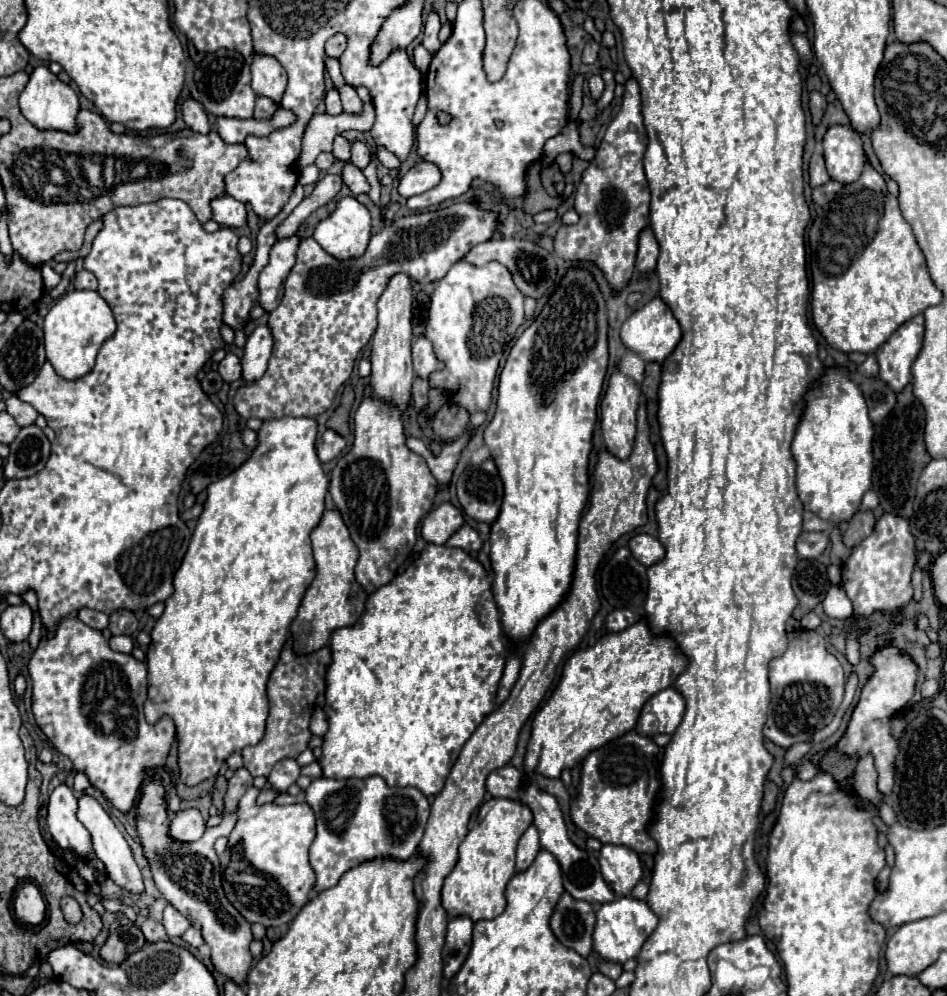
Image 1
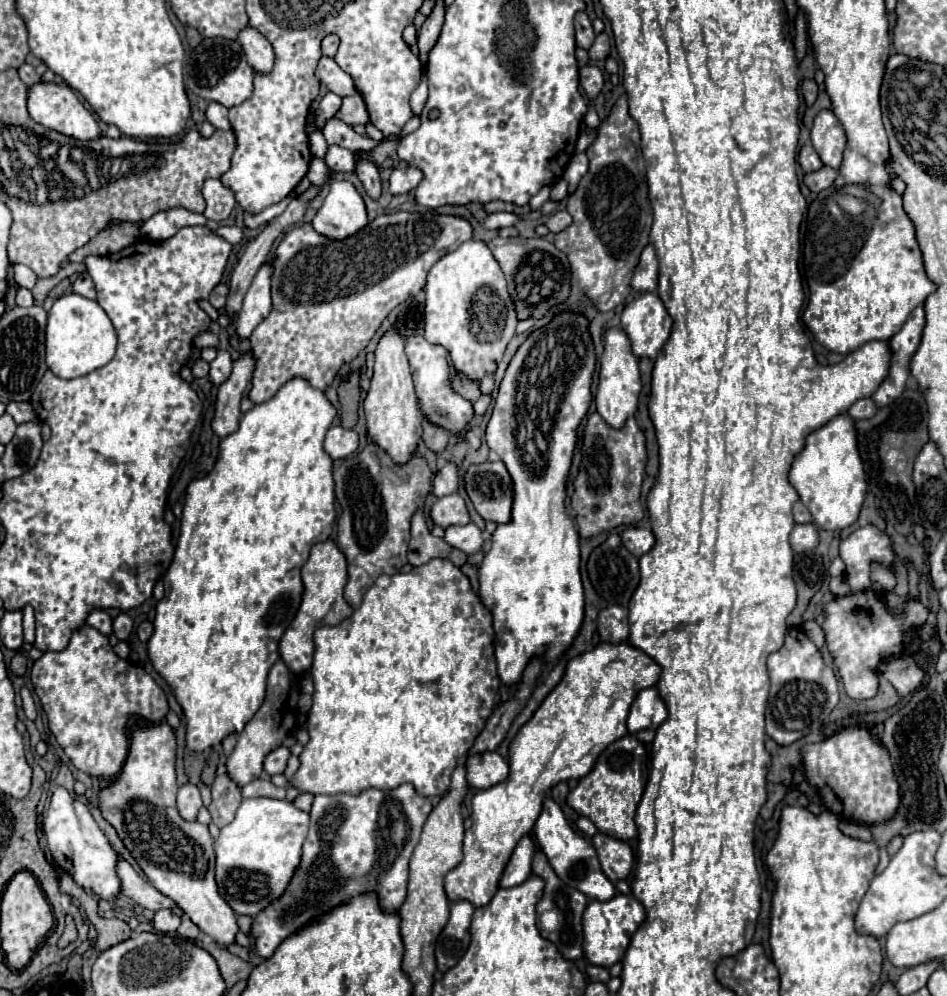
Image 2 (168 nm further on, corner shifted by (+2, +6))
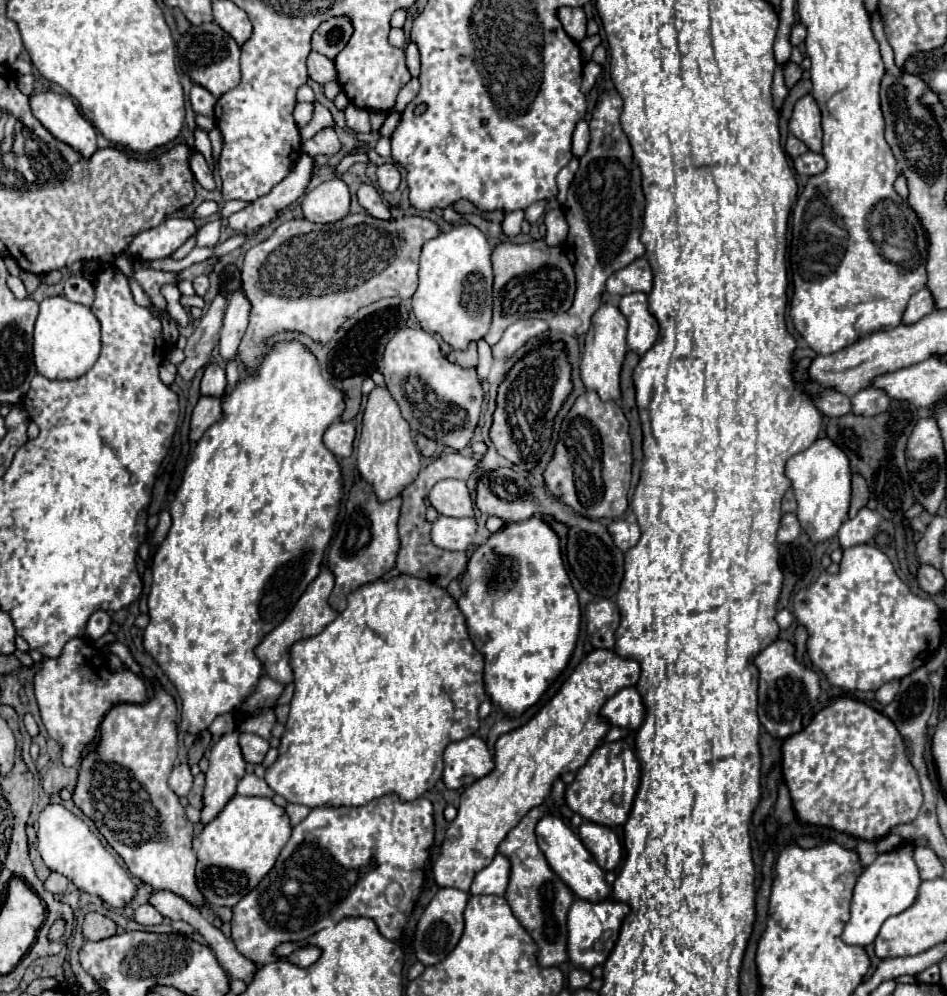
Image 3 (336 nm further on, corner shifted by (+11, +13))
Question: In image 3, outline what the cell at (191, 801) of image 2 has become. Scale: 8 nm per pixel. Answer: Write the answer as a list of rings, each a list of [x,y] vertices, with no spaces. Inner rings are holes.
[[[183,763],[183,765],[179,765],[171,771],[169,787],[175,791],[177,797],[187,797],[189,795],[191,787],[193,787],[193,775],[191,775],[187,763]]]

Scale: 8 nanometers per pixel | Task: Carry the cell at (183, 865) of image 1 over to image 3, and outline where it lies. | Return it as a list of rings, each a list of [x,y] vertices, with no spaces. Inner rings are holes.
[[[157,691],[153,699],[141,705],[133,703],[115,705],[101,723],[99,745],[89,755],[83,757],[73,801],[89,819],[95,821],[103,837],[123,857],[125,865],[135,877],[149,883],[153,889],[167,889],[183,897],[187,903],[193,903],[193,907],[203,909],[209,907],[209,903],[205,903],[205,897],[197,887],[195,877],[197,855],[193,851],[193,823],[187,819],[185,809],[179,803],[179,797],[167,785],[167,777],[177,757],[175,717],[177,717],[175,701],[165,691]]]

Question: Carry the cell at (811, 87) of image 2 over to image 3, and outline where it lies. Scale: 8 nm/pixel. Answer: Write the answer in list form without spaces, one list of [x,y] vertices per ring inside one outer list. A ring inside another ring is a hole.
[[[789,63],[785,67],[785,85],[791,89],[799,79],[801,79],[801,67],[795,63]]]

